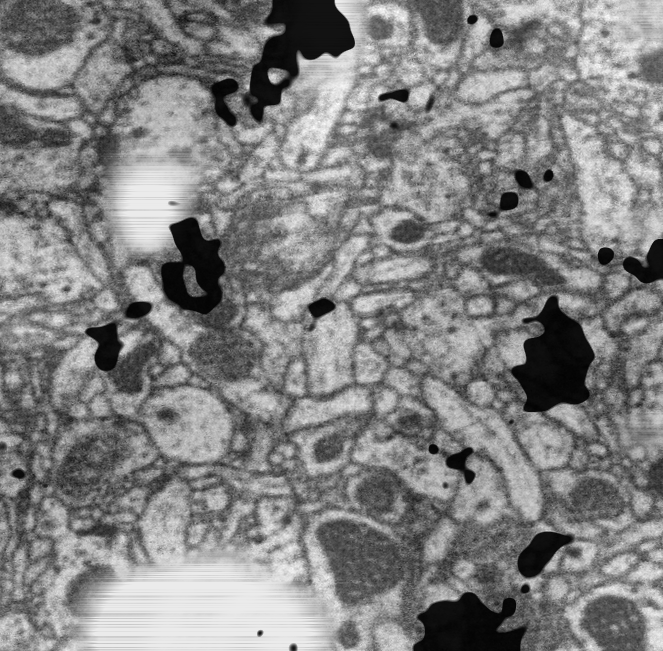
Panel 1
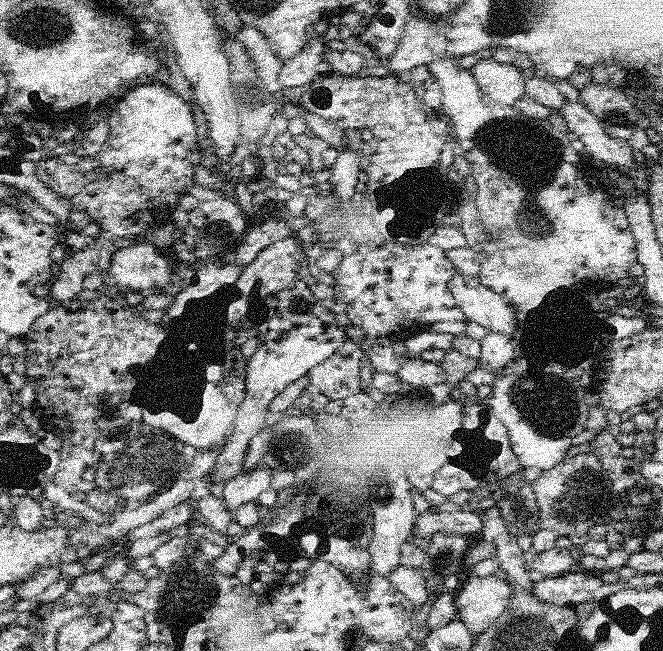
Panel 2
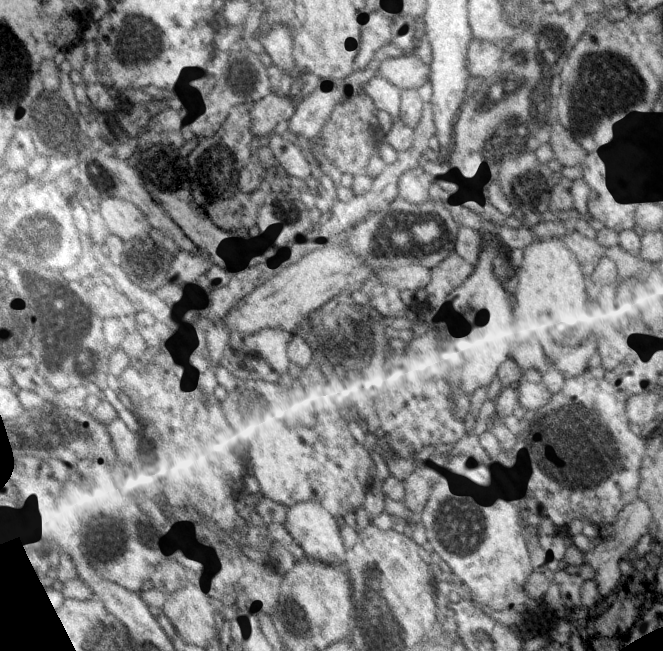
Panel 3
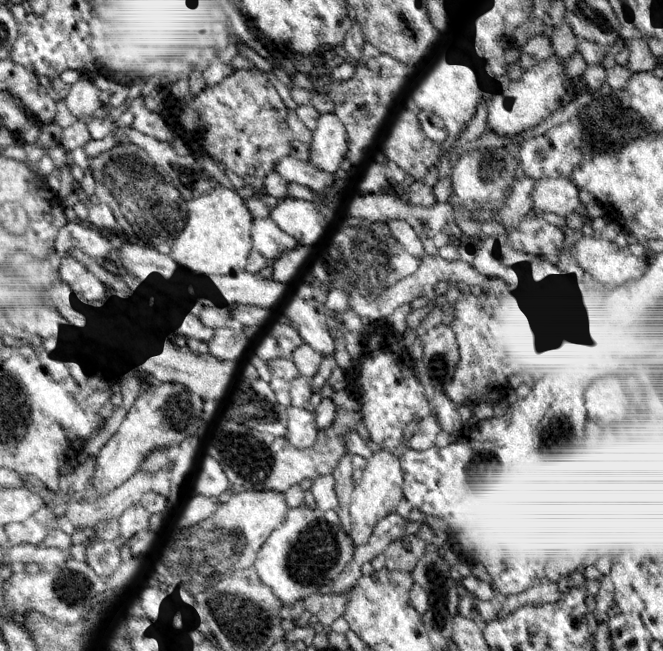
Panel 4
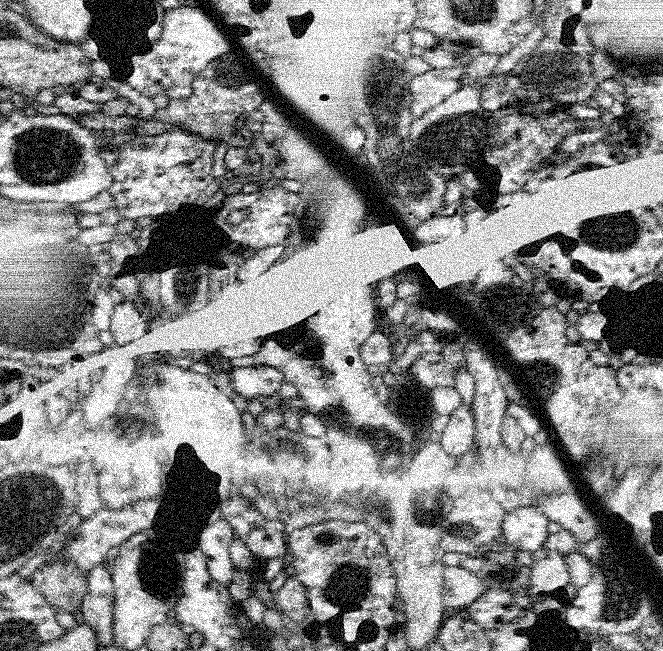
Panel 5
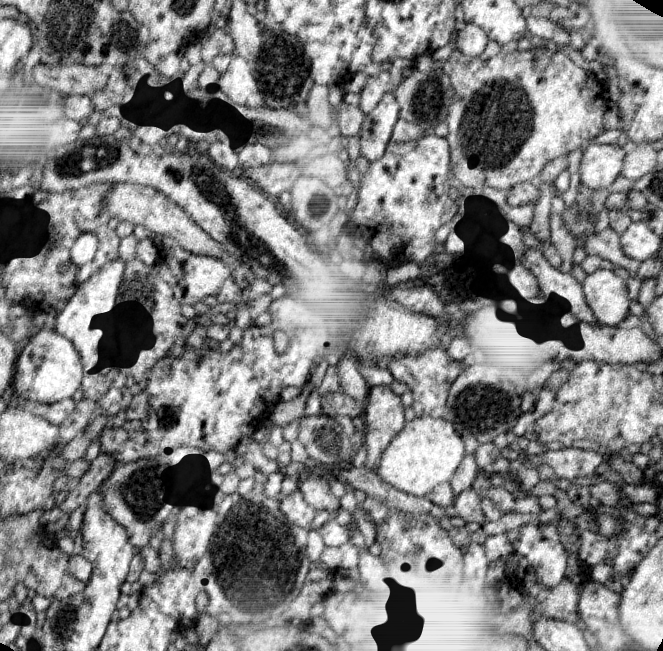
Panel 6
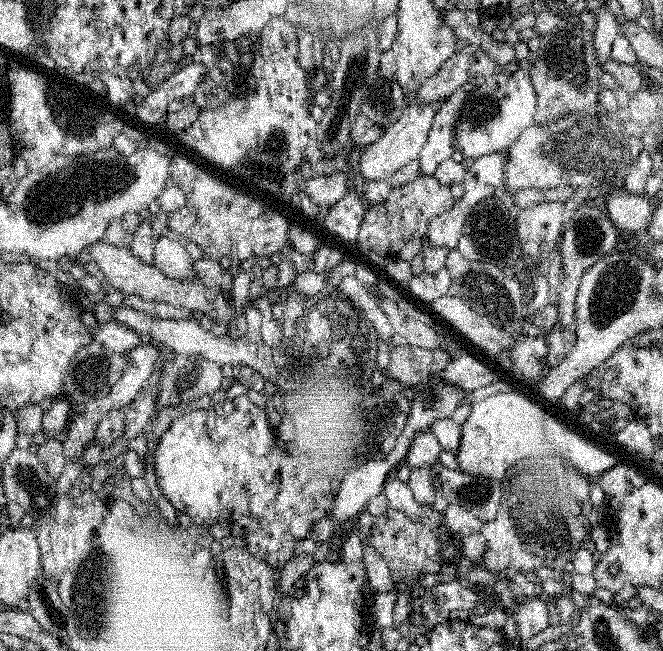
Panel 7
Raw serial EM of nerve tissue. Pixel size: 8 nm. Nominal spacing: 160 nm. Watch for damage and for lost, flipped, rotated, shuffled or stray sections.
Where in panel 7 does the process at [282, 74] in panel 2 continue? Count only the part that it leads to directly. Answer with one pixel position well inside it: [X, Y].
[117, 338]

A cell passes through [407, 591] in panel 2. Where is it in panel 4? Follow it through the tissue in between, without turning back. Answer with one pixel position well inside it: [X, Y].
[135, 520]

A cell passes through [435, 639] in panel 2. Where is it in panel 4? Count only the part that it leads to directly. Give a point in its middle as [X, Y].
[103, 558]

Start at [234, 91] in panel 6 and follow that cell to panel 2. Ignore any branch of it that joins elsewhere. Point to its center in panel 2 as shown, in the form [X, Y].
[505, 84]

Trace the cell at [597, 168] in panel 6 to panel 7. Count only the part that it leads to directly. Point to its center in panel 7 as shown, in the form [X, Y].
[493, 116]

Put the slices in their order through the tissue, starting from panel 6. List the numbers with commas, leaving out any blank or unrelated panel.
6, 5, 3, 1, 7, 4, 2

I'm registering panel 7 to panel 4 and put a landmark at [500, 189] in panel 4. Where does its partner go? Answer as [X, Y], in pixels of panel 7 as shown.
[178, 360]

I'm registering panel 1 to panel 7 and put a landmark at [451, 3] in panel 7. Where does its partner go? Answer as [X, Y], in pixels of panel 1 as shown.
[644, 385]

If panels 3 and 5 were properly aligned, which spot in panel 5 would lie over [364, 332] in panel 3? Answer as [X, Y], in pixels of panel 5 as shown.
[245, 185]

